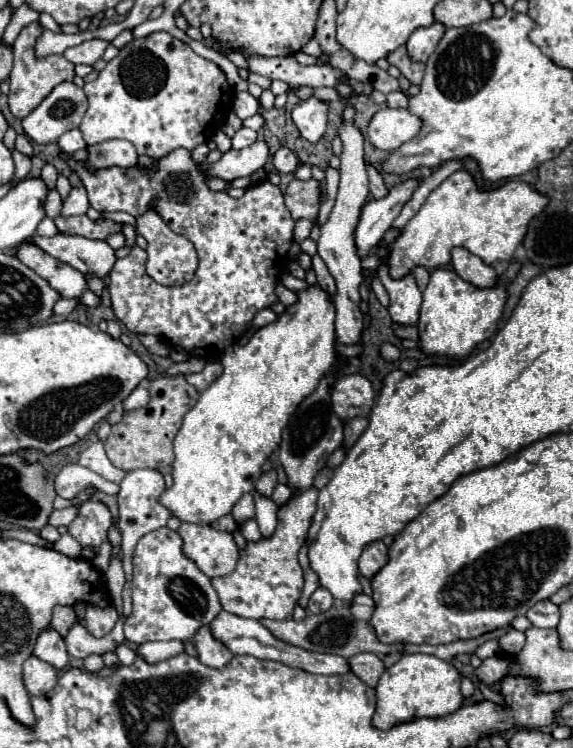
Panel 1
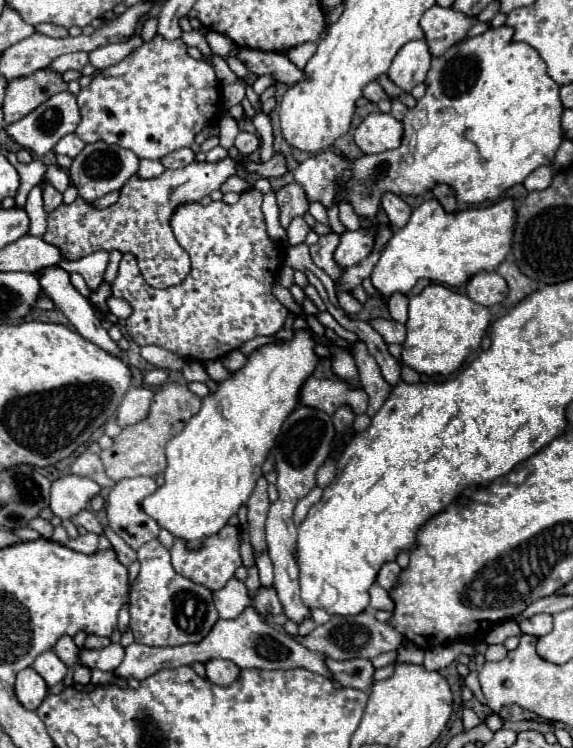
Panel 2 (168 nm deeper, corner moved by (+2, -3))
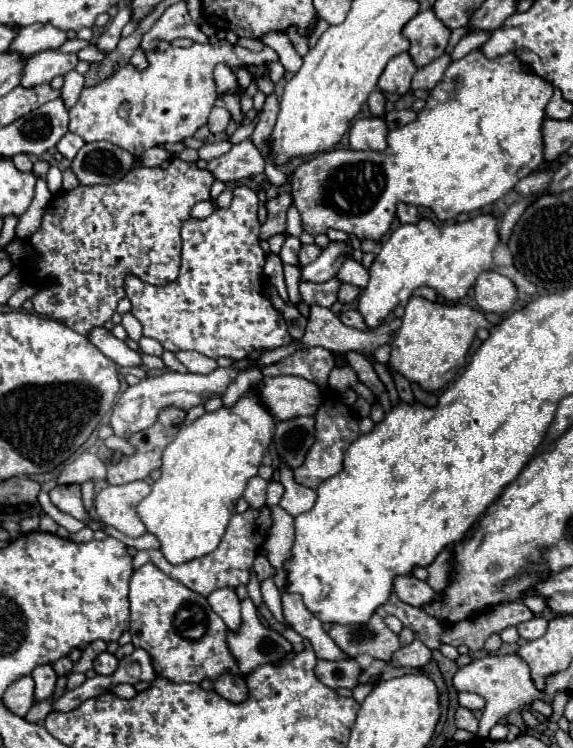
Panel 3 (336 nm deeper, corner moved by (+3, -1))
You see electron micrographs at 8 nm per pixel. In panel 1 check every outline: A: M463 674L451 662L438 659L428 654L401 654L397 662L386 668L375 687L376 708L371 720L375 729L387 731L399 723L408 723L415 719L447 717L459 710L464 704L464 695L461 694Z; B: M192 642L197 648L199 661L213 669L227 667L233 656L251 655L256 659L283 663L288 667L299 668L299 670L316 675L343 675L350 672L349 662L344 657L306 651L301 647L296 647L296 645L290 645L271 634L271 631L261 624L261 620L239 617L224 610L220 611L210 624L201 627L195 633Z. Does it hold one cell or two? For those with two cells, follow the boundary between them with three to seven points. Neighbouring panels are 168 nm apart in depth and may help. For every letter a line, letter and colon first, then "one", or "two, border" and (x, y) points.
A: one
B: two, border (209, 624), (210, 633), (233, 655)

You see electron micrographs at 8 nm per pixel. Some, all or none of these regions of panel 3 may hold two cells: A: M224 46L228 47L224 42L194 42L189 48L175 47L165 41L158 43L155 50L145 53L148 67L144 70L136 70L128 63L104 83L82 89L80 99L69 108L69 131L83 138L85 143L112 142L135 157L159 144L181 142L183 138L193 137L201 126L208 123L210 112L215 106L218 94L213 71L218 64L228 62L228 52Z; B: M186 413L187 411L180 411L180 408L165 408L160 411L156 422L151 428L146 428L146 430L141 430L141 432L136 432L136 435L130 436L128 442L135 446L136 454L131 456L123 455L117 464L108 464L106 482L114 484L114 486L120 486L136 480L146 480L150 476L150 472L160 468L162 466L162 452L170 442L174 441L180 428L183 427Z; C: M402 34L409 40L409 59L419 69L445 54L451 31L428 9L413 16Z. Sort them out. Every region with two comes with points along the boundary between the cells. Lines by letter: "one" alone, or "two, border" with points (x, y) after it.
A: one
B: one
C: one

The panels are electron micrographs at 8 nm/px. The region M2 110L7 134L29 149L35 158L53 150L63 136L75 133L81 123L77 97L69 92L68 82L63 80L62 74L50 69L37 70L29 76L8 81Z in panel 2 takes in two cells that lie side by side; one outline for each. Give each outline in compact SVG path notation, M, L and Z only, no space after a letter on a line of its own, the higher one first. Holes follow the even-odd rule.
M50 69L37 70L29 76L8 81L2 105L5 125L18 122L46 99L67 89L68 82L63 80L62 74Z
M69 89L58 92L42 102L33 112L27 114L13 124L6 125L6 131L15 142L25 149L29 149L35 158L43 157L53 150L55 144L66 134L75 133L75 129L81 123L81 113L77 102L77 97L69 92Z

